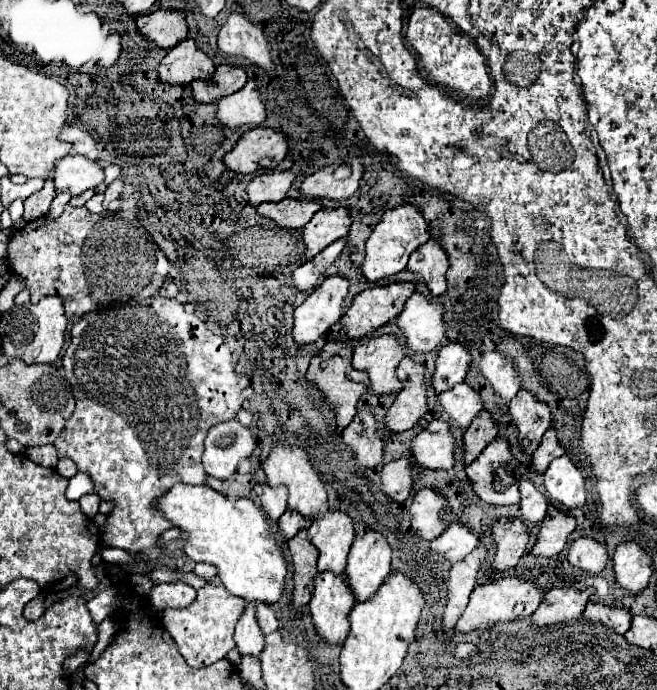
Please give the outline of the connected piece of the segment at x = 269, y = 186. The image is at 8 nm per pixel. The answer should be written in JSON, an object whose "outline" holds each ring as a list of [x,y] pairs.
{"outline":[[[265,172],[251,178],[247,184],[247,196],[251,206],[259,206],[263,202],[279,202],[285,198],[291,188],[295,174],[291,172]]]}

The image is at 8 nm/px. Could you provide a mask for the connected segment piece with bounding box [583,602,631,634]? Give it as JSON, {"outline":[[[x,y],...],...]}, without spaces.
{"outline":[[[587,604],[583,616],[587,620],[597,620],[607,628],[613,628],[617,634],[627,632],[629,624],[631,624],[631,614],[623,608],[609,608],[609,606],[601,606],[601,604]]]}

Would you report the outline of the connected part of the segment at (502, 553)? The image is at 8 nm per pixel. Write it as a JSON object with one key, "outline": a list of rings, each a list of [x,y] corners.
{"outline":[[[501,518],[493,524],[491,538],[497,546],[495,558],[491,562],[491,570],[505,572],[515,568],[529,542],[525,524],[519,518]]]}

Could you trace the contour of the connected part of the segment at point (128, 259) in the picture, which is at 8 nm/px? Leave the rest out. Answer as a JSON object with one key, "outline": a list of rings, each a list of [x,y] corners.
{"outline":[[[65,206],[63,214],[49,220],[31,220],[21,230],[13,232],[9,240],[9,256],[13,272],[25,278],[27,290],[31,292],[31,304],[37,304],[45,296],[59,296],[65,306],[67,318],[79,318],[87,312],[95,312],[109,304],[139,302],[159,292],[171,266],[163,252],[157,248],[153,238],[145,232],[133,212],[101,212],[91,214],[87,208]]]}

